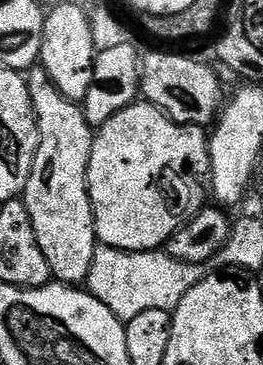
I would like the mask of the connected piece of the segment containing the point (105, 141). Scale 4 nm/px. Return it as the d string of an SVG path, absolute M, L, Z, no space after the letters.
M137 100L118 112L118 116L106 120L106 124L95 131L88 169L88 195L96 221L97 243L126 252L167 247L174 232L181 230L198 211L205 209L206 186L200 183L200 174L207 175L212 165L208 140L205 127L175 122L147 100Z

